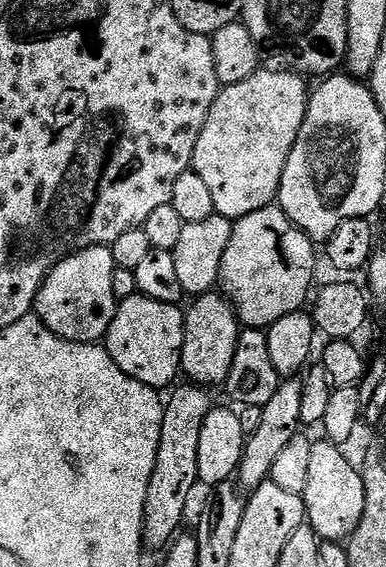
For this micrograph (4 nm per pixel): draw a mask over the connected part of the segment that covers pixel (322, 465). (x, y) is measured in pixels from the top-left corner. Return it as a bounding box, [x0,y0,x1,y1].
[303,442,367,541]

